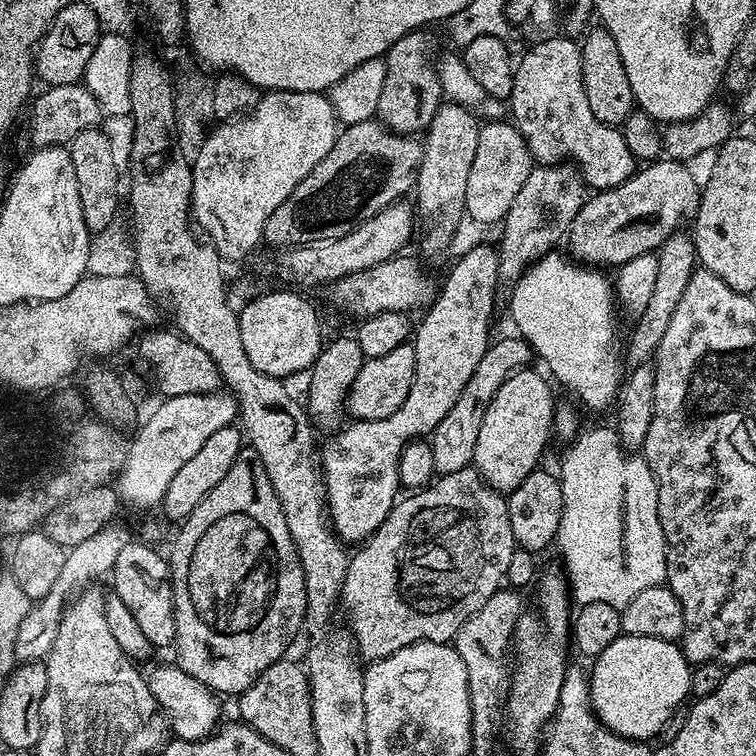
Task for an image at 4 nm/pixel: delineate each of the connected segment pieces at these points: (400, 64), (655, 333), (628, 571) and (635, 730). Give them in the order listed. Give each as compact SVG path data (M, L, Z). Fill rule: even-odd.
M423 31L409 32L402 37L383 57L386 65L386 86L382 86L382 98L378 102L377 119L385 127L400 135L413 135L416 131L427 129L434 114L442 103L441 73L432 69L424 51L428 40Z
M676 232L666 240L658 249L657 256L658 273L657 281L654 282L654 291L647 303L646 310L635 319L637 320L634 330L628 342L625 363L629 367L636 367L647 363L656 351L658 342L662 340L662 335L672 320L675 306L684 296L685 288L689 278L696 268L696 245L691 235L684 235L683 232Z
M611 427L596 428L582 436L573 439L565 447L569 448L565 450L558 467L564 495L558 548L560 544L564 564L568 567L566 579L577 605L606 602L622 609L630 598L634 598L634 594L642 594L642 590L655 584L664 584L668 579L668 545L664 542L662 522L658 518L658 486L643 455L632 454L629 460L624 460L623 451L612 452L614 432Z
M622 634L617 640L610 642L610 646L602 650L602 654L595 656L591 664L588 689L592 695L592 708L596 711L596 716L604 723L605 728L631 740L648 742L651 741L651 736L659 737L662 726L673 719L676 707L684 699L689 699L692 691L693 669L684 656L681 645L670 640Z

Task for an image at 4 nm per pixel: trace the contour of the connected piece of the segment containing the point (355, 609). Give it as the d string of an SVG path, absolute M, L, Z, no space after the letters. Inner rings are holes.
M469 466L458 470L457 472L445 472L437 475L432 483L426 488L413 491L405 495L390 510L390 514L386 518L386 522L382 522L382 526L377 532L372 533L367 540L363 541L362 546L355 553L351 553L348 569L346 570L346 578L344 585L340 591L340 600L342 608L348 611L348 616L352 619L352 632L356 651L365 661L371 662L381 660L390 654L394 654L398 650L402 650L411 644L417 644L425 640L426 642L438 642L439 644L447 644L457 634L463 624L471 618L478 610L482 610L482 606L486 606L486 602L495 592L501 591L502 585L505 583L504 575L506 574L506 566L510 562L510 554L514 554L516 549L516 539L514 538L514 530L510 530L510 514L508 513L508 501L496 489L480 477L475 467Z

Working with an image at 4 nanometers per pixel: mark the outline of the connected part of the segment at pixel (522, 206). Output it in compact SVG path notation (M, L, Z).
M571 163L545 164L533 167L530 178L526 178L525 184L522 185L522 190L518 190L514 203L510 205L510 210L505 214L502 221L504 233L500 236L500 244L498 243L500 254L498 274L505 285L511 286L515 284L523 276L526 269L553 251L557 247L556 243L559 240L561 243L567 237L568 227L574 222L574 218L584 204L585 199L586 185Z

